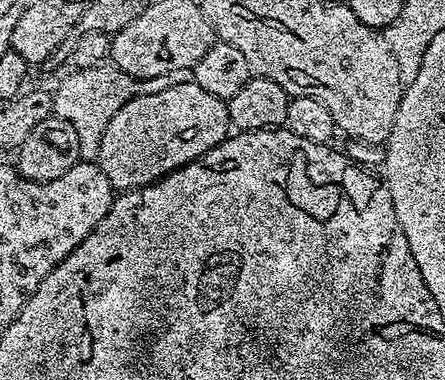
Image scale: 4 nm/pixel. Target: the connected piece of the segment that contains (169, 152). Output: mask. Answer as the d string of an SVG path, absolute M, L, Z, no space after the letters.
M198 82L174 83L171 87L162 87L159 91L148 92L147 95L137 95L127 99L122 108L114 112L96 151L115 192L125 193L149 187L151 183L166 178L171 171L177 171L185 163L193 163L195 159L211 151L217 143L227 138L231 130L227 100L212 94Z

